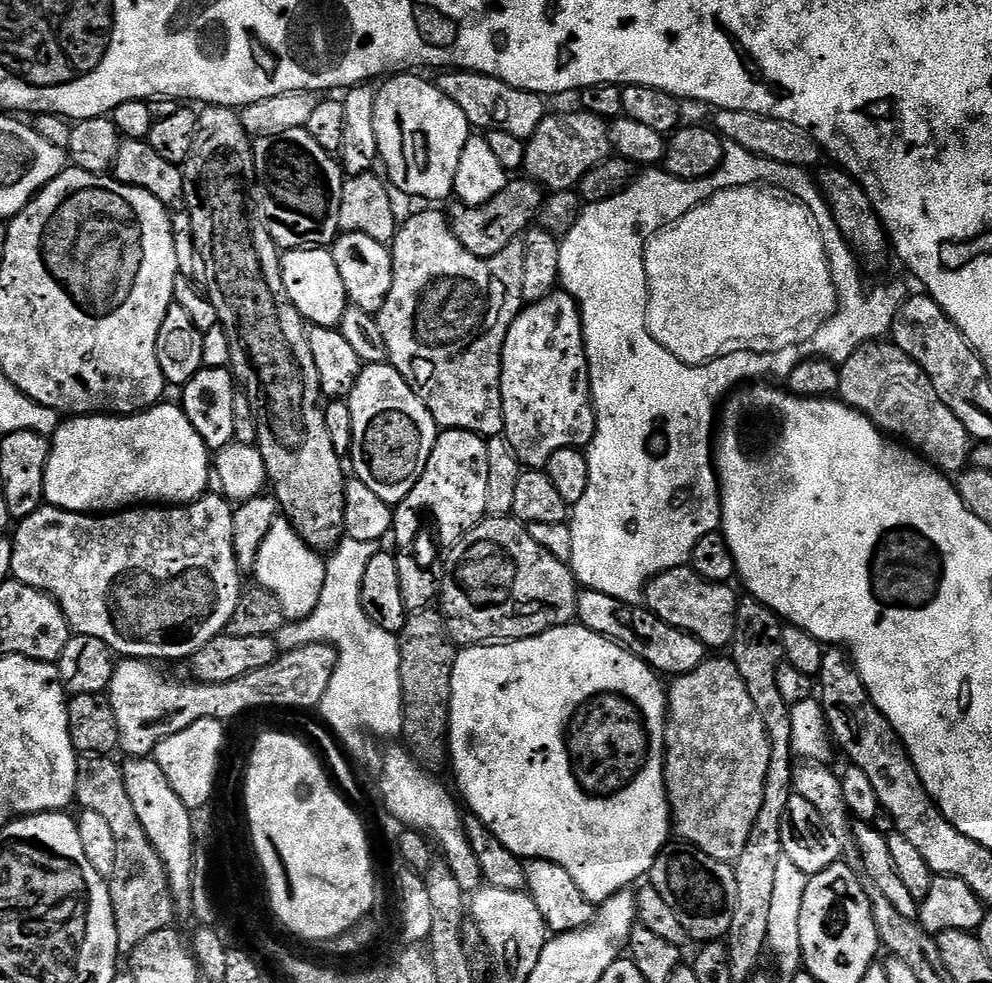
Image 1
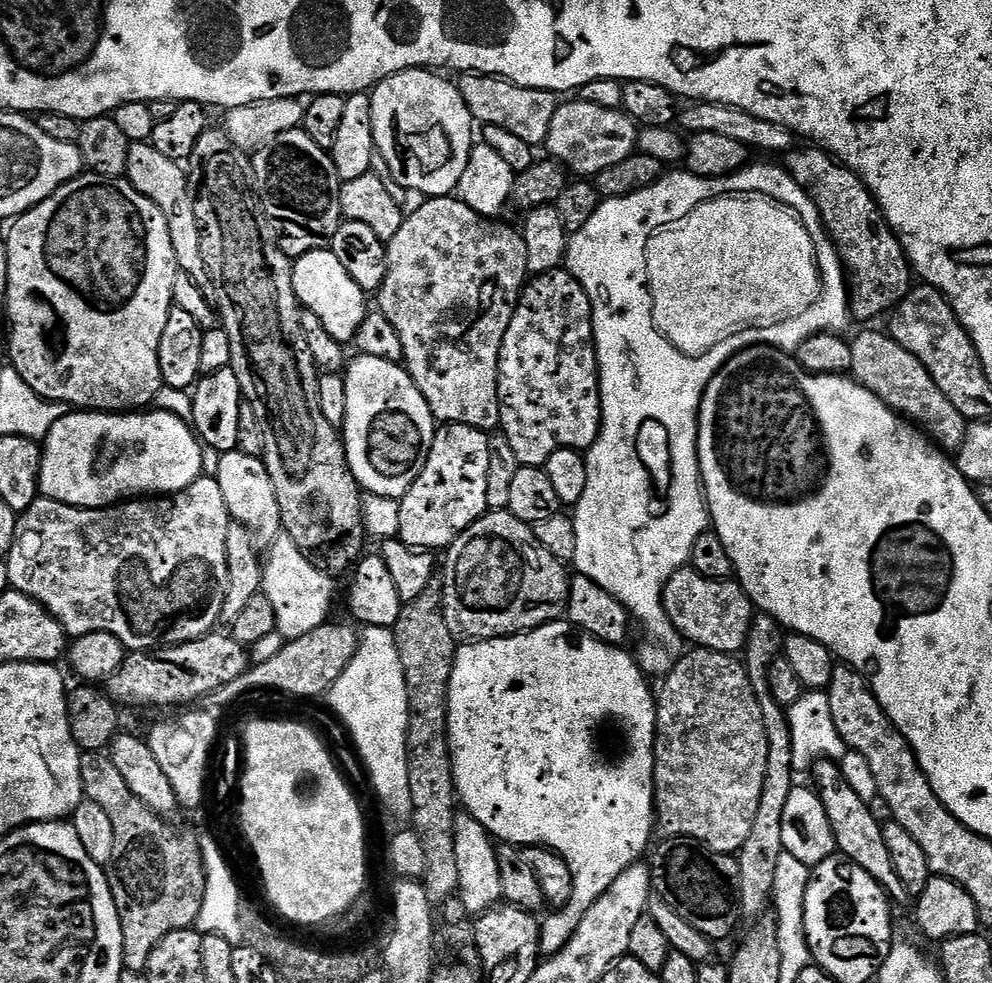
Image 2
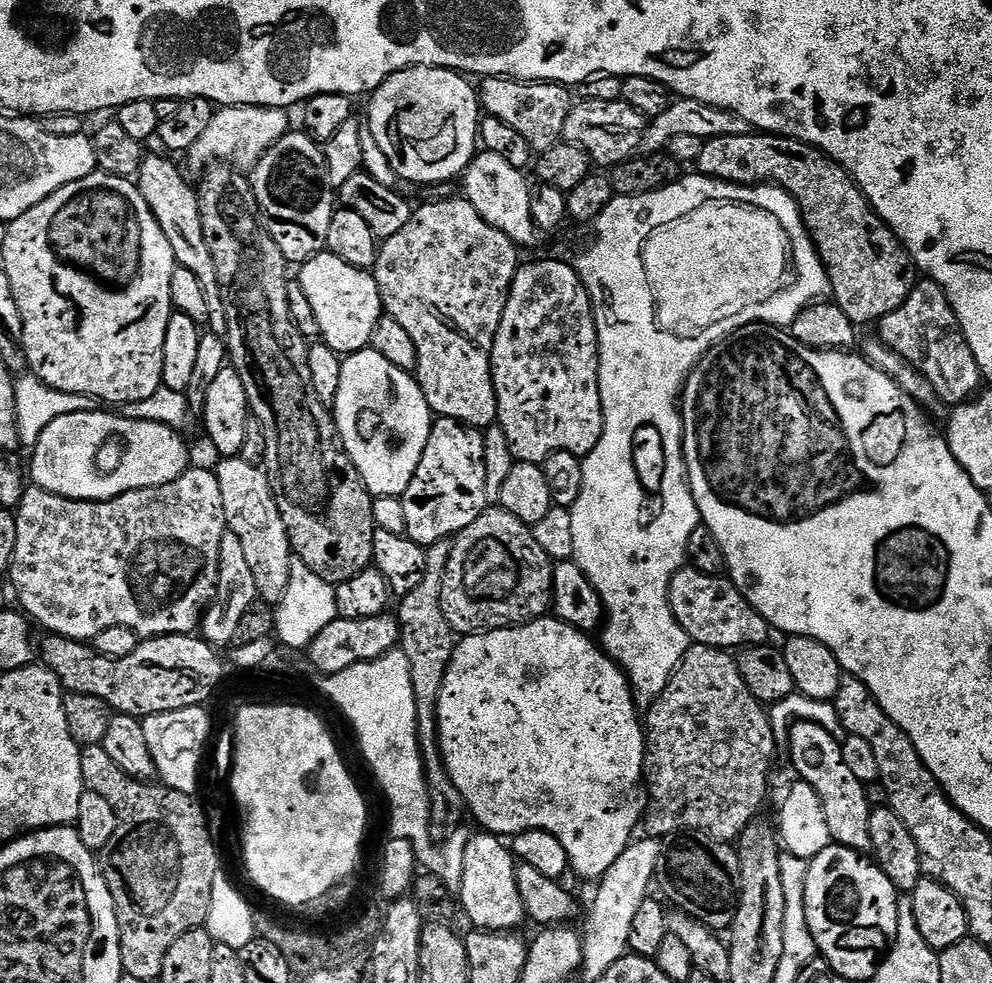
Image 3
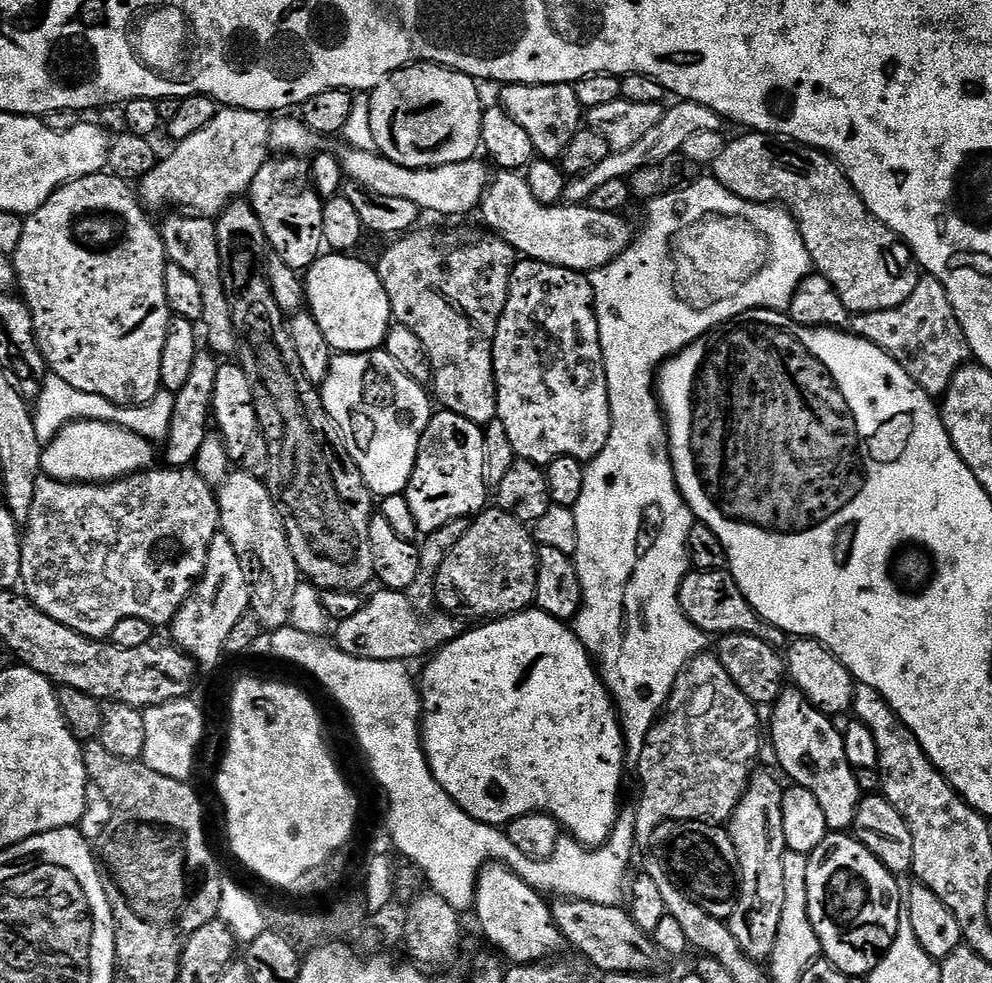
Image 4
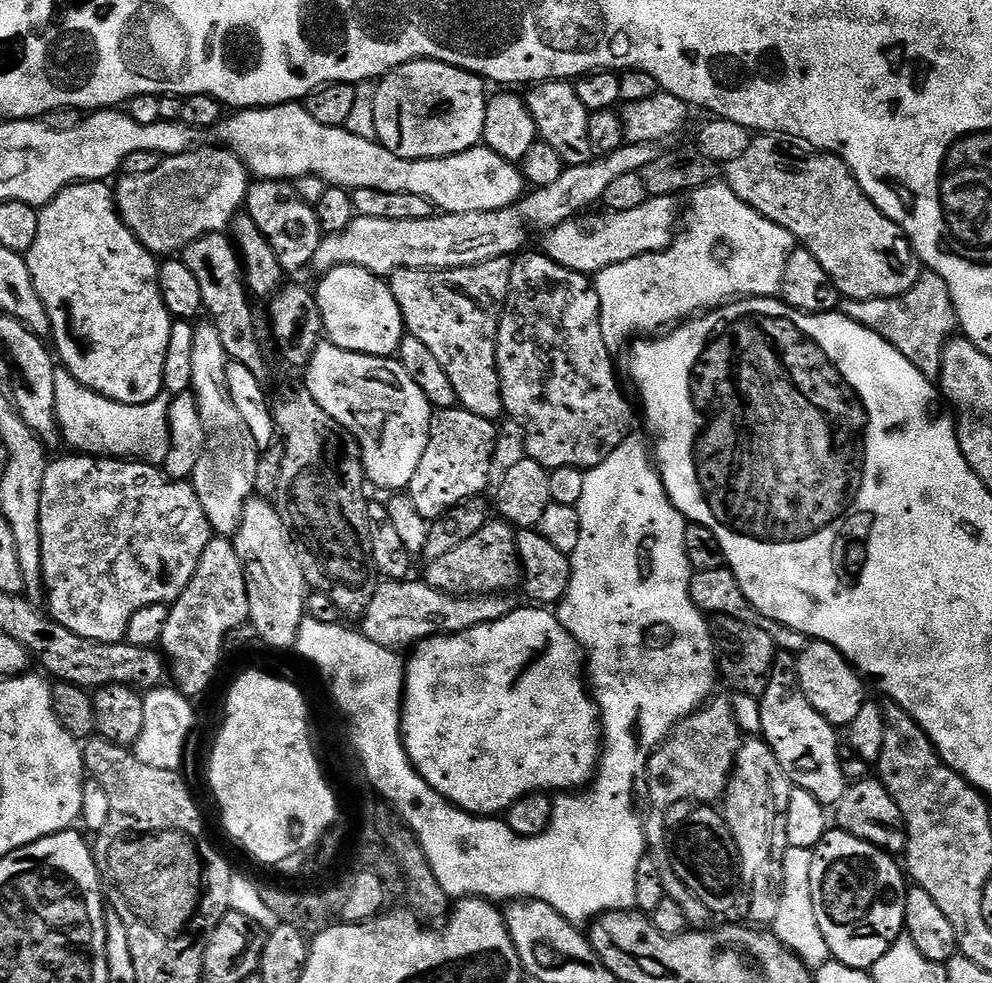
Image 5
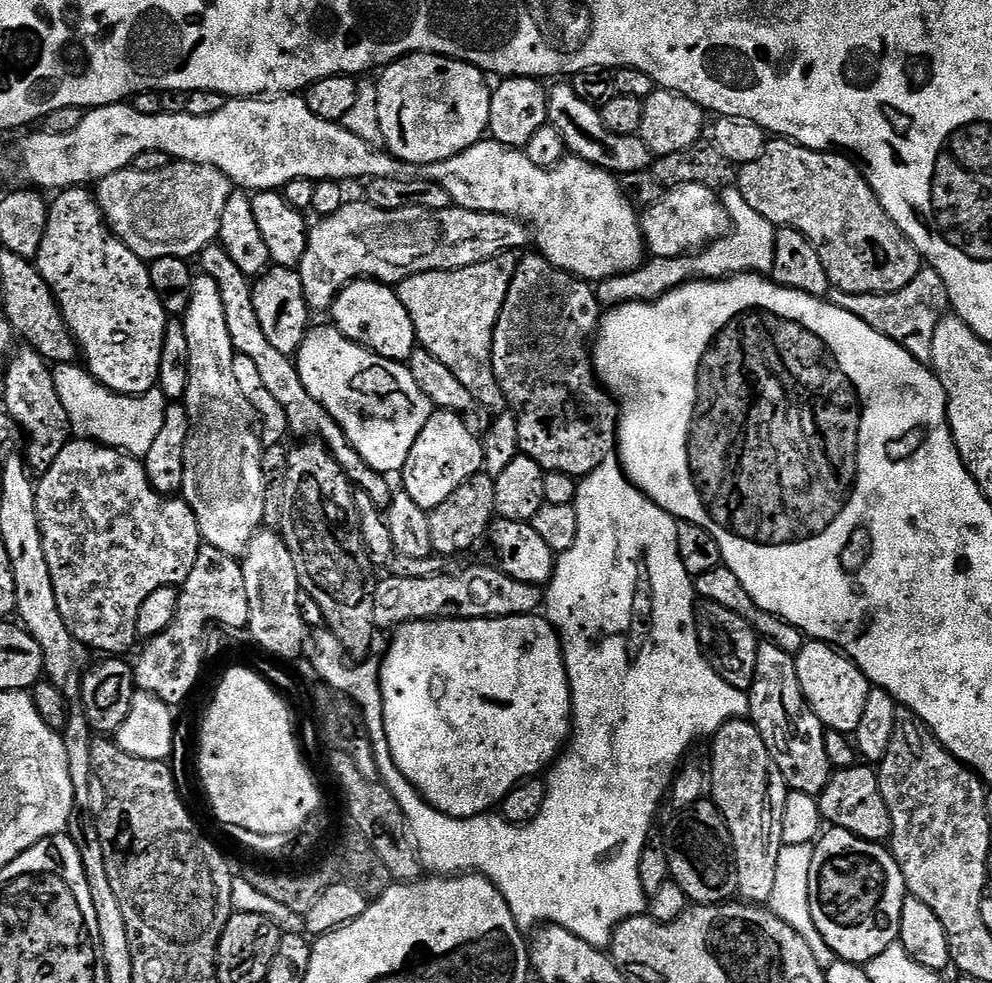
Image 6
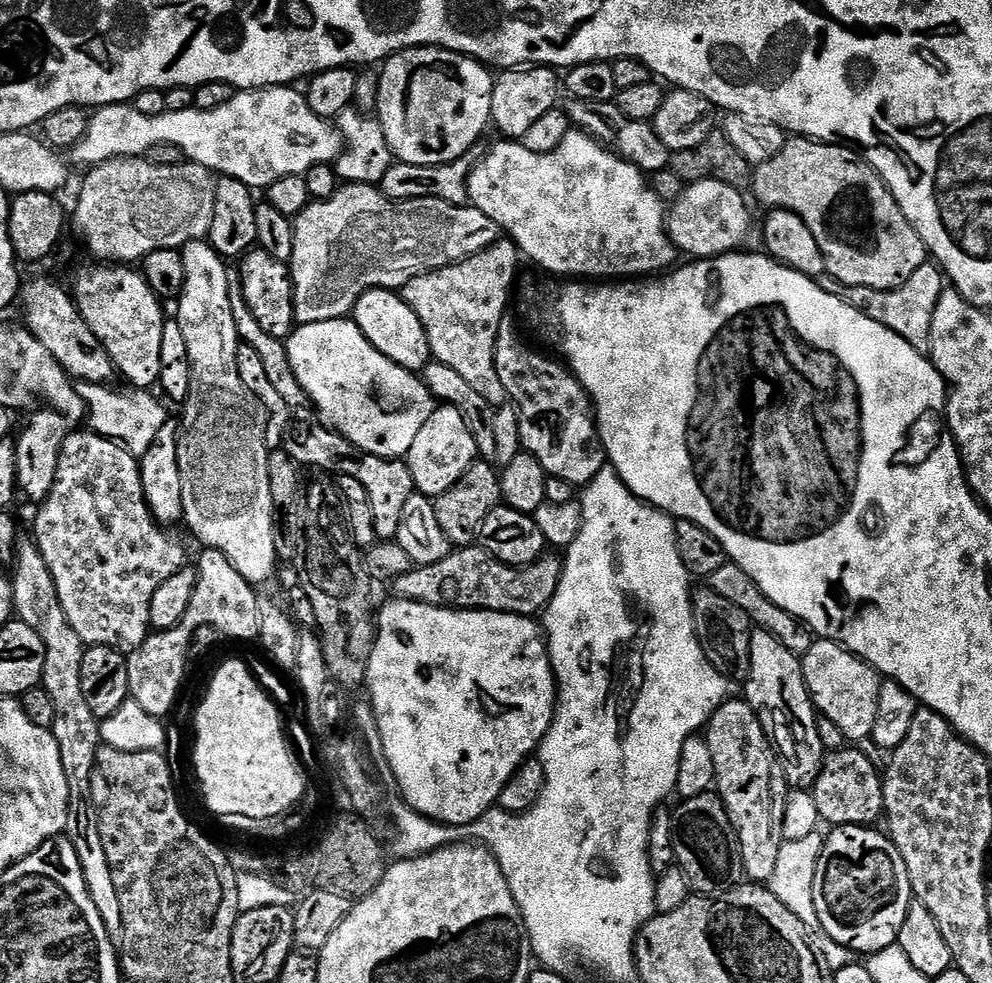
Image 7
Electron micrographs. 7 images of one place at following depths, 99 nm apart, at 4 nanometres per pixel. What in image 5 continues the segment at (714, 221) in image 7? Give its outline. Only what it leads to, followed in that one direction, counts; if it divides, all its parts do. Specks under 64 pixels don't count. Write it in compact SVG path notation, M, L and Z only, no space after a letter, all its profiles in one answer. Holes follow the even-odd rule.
M649 196L648 200L642 202L642 206L637 206L635 210L622 210L621 212L605 211L603 213L604 216L589 215L587 218L584 218L589 218L589 220L580 218L568 220L565 224L560 224L557 228L543 233L544 245L542 245L542 251L544 255L554 262L558 262L575 272L583 272L585 274L601 272L602 270L606 270L606 266L621 264L635 256L660 252L663 248L669 248L672 241L678 235L676 223L679 220L681 223L682 220L682 208L680 212L678 201L679 199L676 196Z

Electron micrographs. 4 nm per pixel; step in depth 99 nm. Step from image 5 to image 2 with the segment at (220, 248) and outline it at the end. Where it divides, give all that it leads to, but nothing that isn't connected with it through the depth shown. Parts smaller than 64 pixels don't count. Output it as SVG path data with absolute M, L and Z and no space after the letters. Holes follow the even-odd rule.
M150 142L132 144L129 150L126 179L134 186L134 190L138 190L138 194L150 198L150 202L154 202L158 210L162 210L170 230L179 271L186 273L205 294L208 294L212 292L212 281L204 268L202 246L198 234L198 218L194 218L192 189L188 186L188 172L180 168L183 168L181 161L164 157L159 150L154 150Z

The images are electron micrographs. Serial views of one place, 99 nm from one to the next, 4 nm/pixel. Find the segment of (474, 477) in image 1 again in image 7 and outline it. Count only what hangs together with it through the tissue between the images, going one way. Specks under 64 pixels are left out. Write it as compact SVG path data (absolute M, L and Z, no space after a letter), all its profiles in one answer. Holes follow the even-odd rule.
M436 406L426 418L422 430L418 430L418 438L414 438L414 446L410 446L406 463L415 491L421 496L435 498L441 496L466 470L478 459L476 443L464 415L451 406Z

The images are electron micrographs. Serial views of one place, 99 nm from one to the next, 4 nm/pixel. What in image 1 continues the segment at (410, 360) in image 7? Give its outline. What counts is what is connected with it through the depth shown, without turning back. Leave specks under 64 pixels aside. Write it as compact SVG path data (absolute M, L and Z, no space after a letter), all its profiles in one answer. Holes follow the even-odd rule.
M327 247L294 248L285 251L280 269L290 302L309 325L317 324L327 328L339 325L345 310L350 307L350 301L346 286L342 286L342 274L338 274L338 266L334 266L334 258Z

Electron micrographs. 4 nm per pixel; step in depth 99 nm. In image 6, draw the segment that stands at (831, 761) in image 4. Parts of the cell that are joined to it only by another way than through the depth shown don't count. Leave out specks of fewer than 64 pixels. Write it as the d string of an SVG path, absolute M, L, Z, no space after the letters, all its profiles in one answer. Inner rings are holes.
M764 642L758 650L756 679L752 681L748 692L750 719L762 734L778 770L782 770L789 789L819 797L834 771L826 754L826 729L802 694L795 655L780 647L784 646L776 642Z

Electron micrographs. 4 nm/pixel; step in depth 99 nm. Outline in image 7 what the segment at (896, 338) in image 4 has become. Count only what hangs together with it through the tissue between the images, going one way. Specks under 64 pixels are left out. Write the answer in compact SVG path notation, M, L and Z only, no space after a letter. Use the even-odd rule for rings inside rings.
M929 262L918 266L914 274L902 286L894 290L874 290L866 286L846 286L839 284L833 276L825 275L822 287L828 292L833 292L850 306L854 306L860 312L865 312L874 322L886 326L886 330L894 330L894 334L901 336L914 350L927 353L932 346L930 330L934 326L934 310L938 310L938 298L946 291L946 276L939 264Z

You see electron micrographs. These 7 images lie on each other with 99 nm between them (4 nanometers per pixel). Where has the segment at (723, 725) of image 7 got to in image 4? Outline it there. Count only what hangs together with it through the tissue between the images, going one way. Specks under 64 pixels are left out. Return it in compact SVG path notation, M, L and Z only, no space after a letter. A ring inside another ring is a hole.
M753 771L742 802L738 802L732 819L726 825L728 837L734 842L740 867L740 893L730 927L734 938L738 938L738 946L742 946L750 959L768 962L776 949L778 926L782 922L782 910L786 906L784 854L788 847L786 834L782 834L782 798L785 789L780 788L779 782L770 773L760 771Z

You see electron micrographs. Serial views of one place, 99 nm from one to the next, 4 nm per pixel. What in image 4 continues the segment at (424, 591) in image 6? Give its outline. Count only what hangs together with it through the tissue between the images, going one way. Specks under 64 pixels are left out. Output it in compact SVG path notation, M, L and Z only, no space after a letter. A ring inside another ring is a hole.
M379 591L361 603L354 618L346 618L335 625L336 647L354 658L413 662L412 660L418 659L419 656L427 657L449 644L451 640L457 640L466 630L463 619L447 614L421 614L413 608L405 593Z

